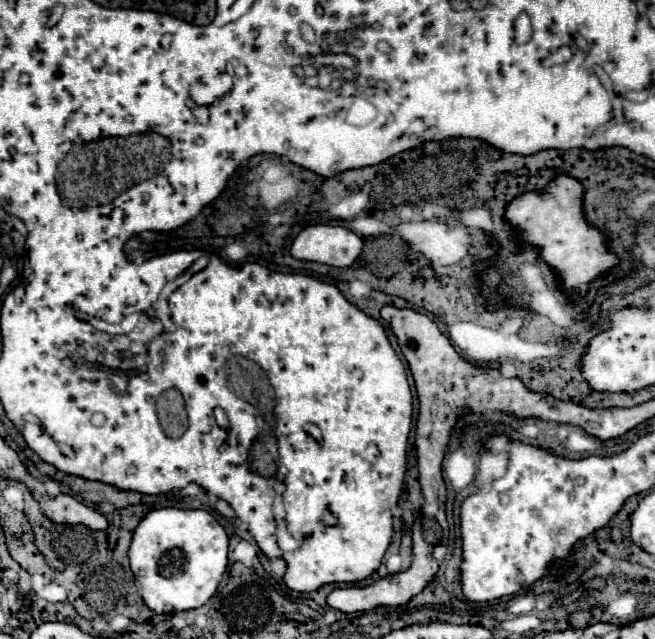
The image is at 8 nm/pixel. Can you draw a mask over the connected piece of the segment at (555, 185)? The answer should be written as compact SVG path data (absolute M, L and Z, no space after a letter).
M557 176L547 188L545 192L537 194L537 192L529 192L527 198L521 198L517 196L509 206L507 206L507 214L505 218L513 224L513 226L519 226L523 230L523 240L537 246L539 252L541 252L541 258L563 278L563 290L569 292L571 298L587 292L589 288L589 282L595 280L599 274L607 272L609 268L613 268L619 260L615 254L611 254L605 246L605 236L597 230L597 228L591 228L585 218L583 218L583 204L581 204L581 198L583 198L583 186L575 180L571 180L569 176Z

